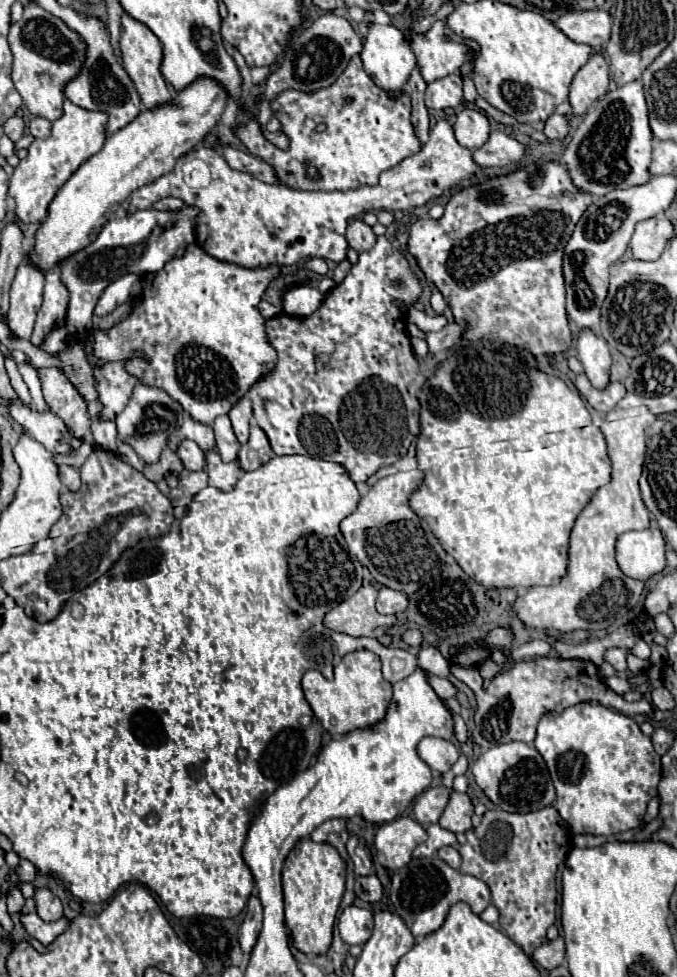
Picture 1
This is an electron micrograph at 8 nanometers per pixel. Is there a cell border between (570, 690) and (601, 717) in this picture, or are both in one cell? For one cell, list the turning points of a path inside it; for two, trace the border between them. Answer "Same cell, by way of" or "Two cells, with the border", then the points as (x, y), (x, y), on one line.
Two cells, with the border (542, 718), (549, 712), (563, 712), (565, 708), (570, 708), (581, 702), (602, 704), (607, 708), (612, 708), (627, 716), (637, 718)

